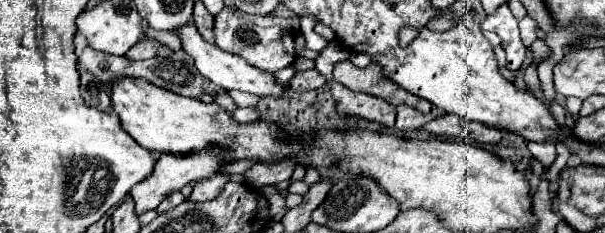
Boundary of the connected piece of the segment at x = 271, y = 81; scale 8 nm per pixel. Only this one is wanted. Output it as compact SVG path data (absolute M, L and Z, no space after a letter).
M193 21L187 23L185 29L179 29L179 35L183 39L183 49L187 49L187 53L195 59L195 67L199 69L199 73L203 77L207 77L209 81L213 81L215 85L223 87L223 89L237 89L237 91L245 91L245 93L253 93L257 97L281 97L283 91L285 91L285 85L281 85L273 73L267 73L267 71L261 71L253 65L249 65L245 59L241 59L239 55L231 55L231 53L225 53L221 51L219 47L207 43L203 37L199 37L199 33L195 31L195 25Z

